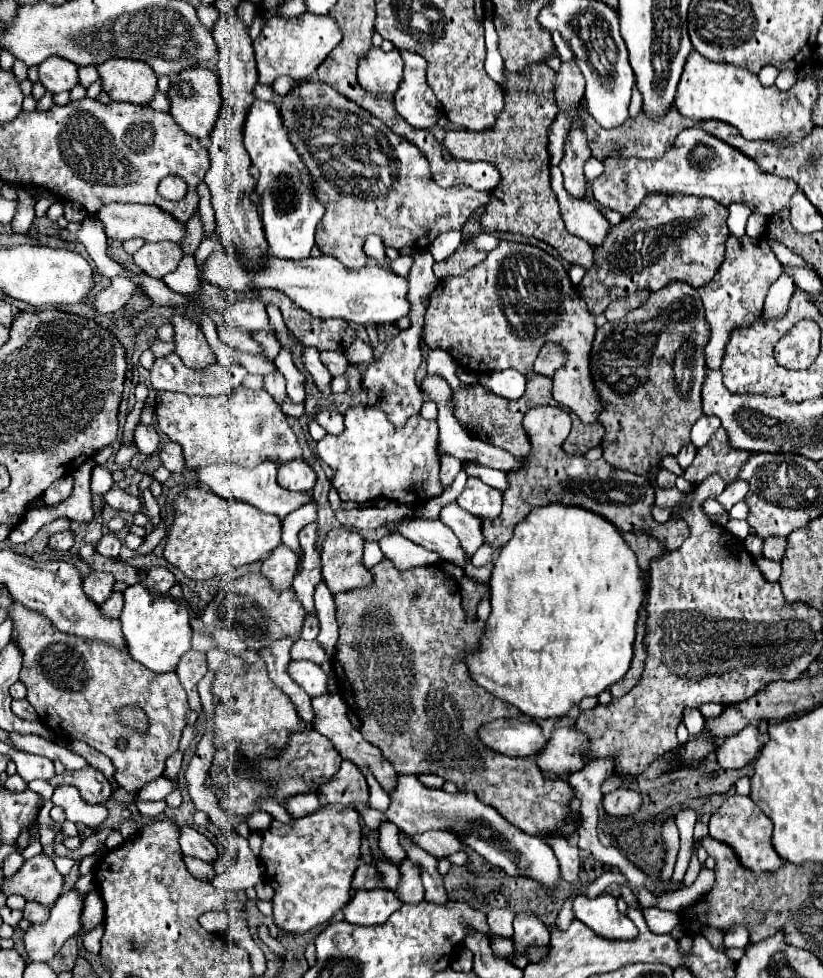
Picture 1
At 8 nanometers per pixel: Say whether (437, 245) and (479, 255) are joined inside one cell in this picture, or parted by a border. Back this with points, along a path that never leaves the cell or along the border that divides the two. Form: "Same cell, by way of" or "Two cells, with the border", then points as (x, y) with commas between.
Two cells, with the border (435, 263), (446, 261), (461, 246), (461, 243), (464, 240)

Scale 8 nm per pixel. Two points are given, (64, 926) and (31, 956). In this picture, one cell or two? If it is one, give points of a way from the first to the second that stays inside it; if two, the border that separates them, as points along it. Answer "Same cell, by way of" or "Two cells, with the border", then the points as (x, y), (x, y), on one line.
Same cell, by way of (58, 931)

